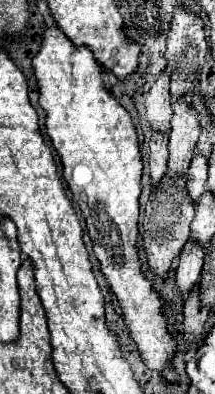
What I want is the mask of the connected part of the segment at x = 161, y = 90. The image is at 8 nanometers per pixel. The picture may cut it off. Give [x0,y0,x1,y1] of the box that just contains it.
[145,73,173,133]

